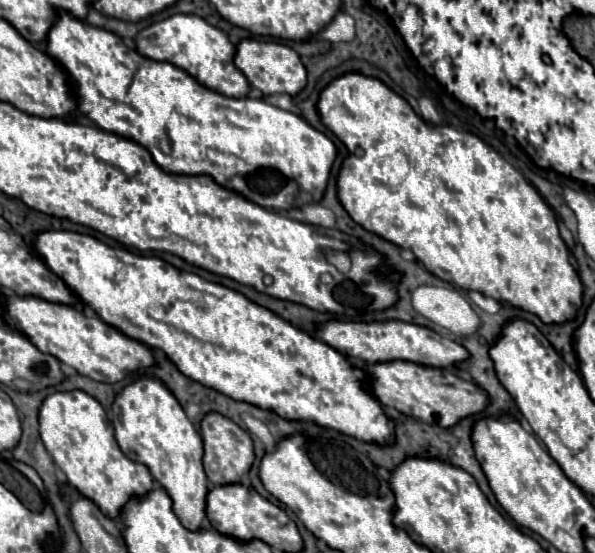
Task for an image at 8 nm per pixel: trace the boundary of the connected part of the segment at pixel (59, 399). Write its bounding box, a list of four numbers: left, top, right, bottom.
[38,389,152,519]

